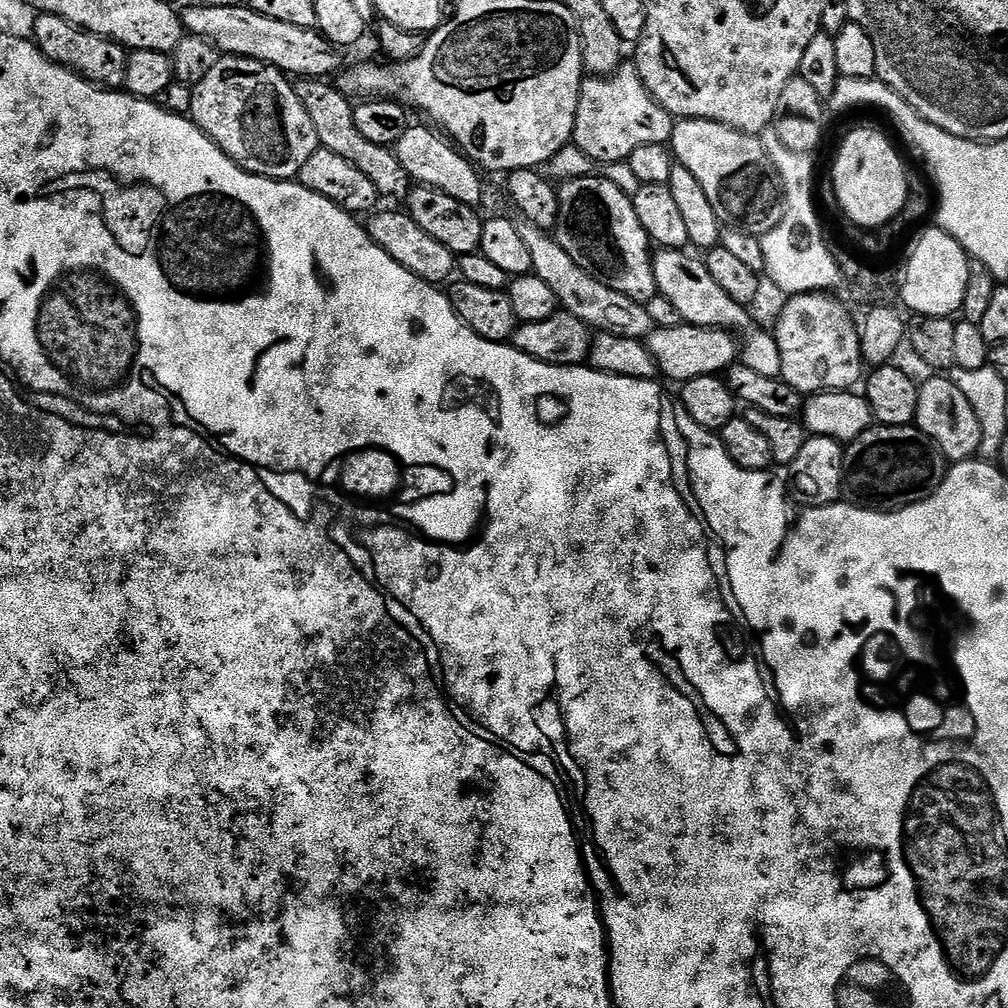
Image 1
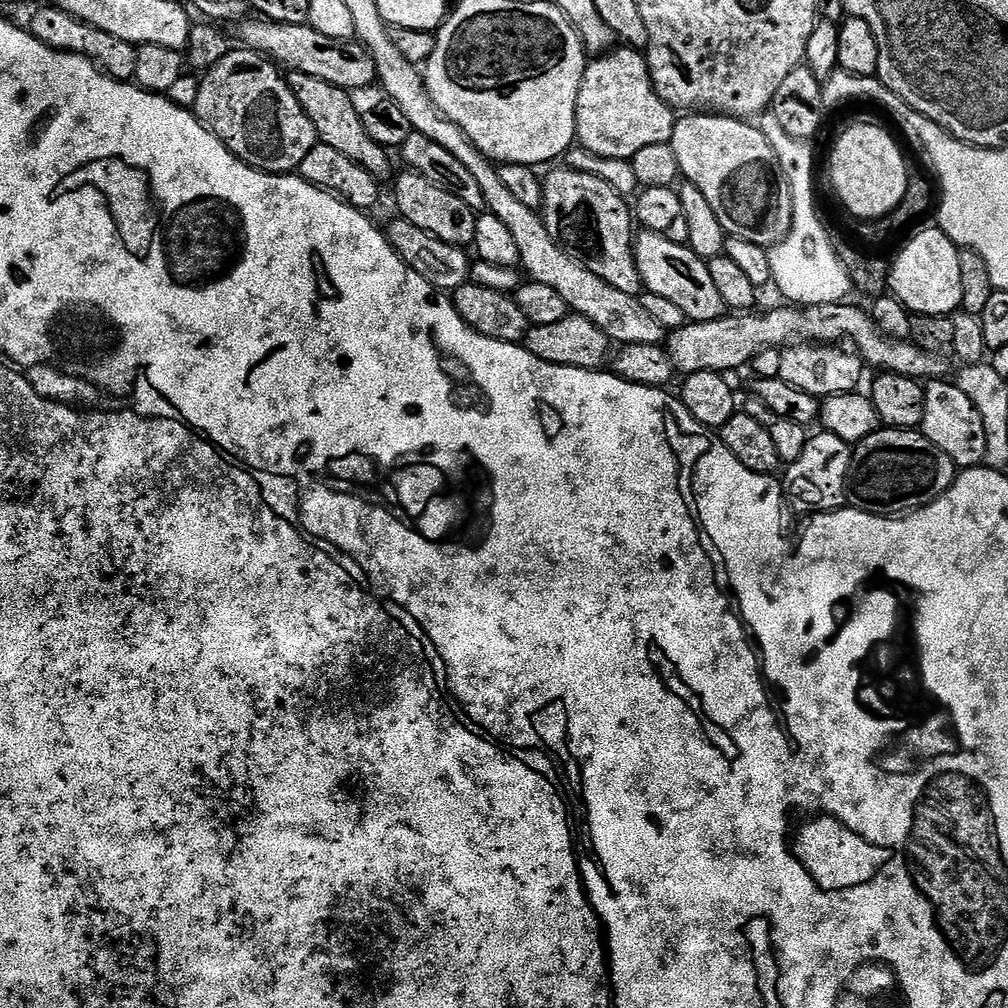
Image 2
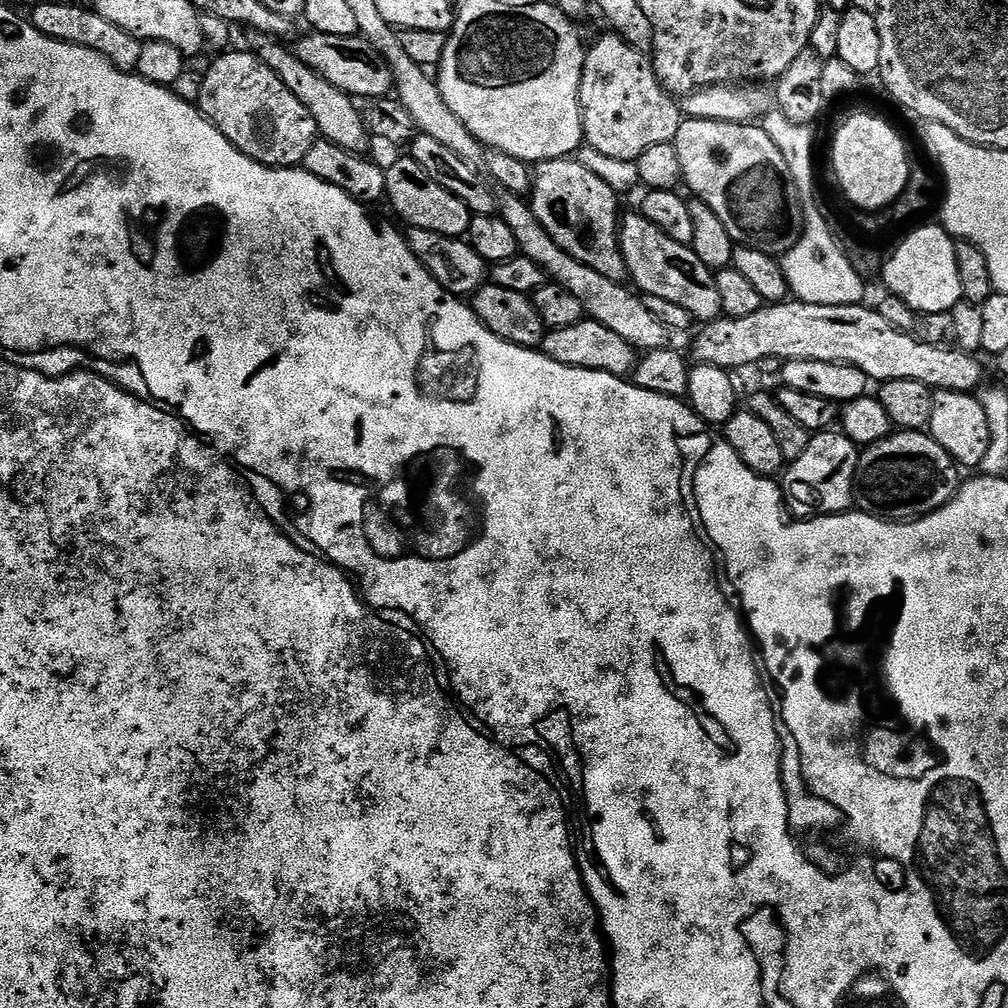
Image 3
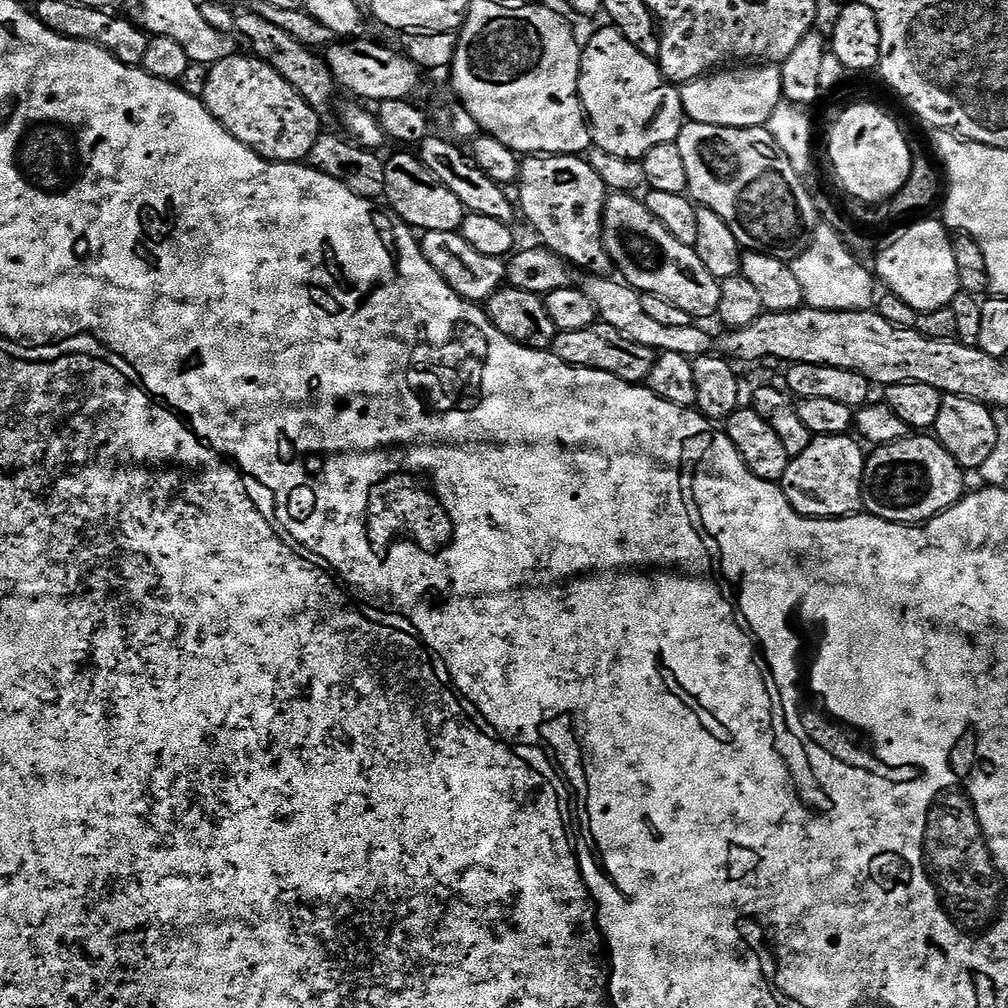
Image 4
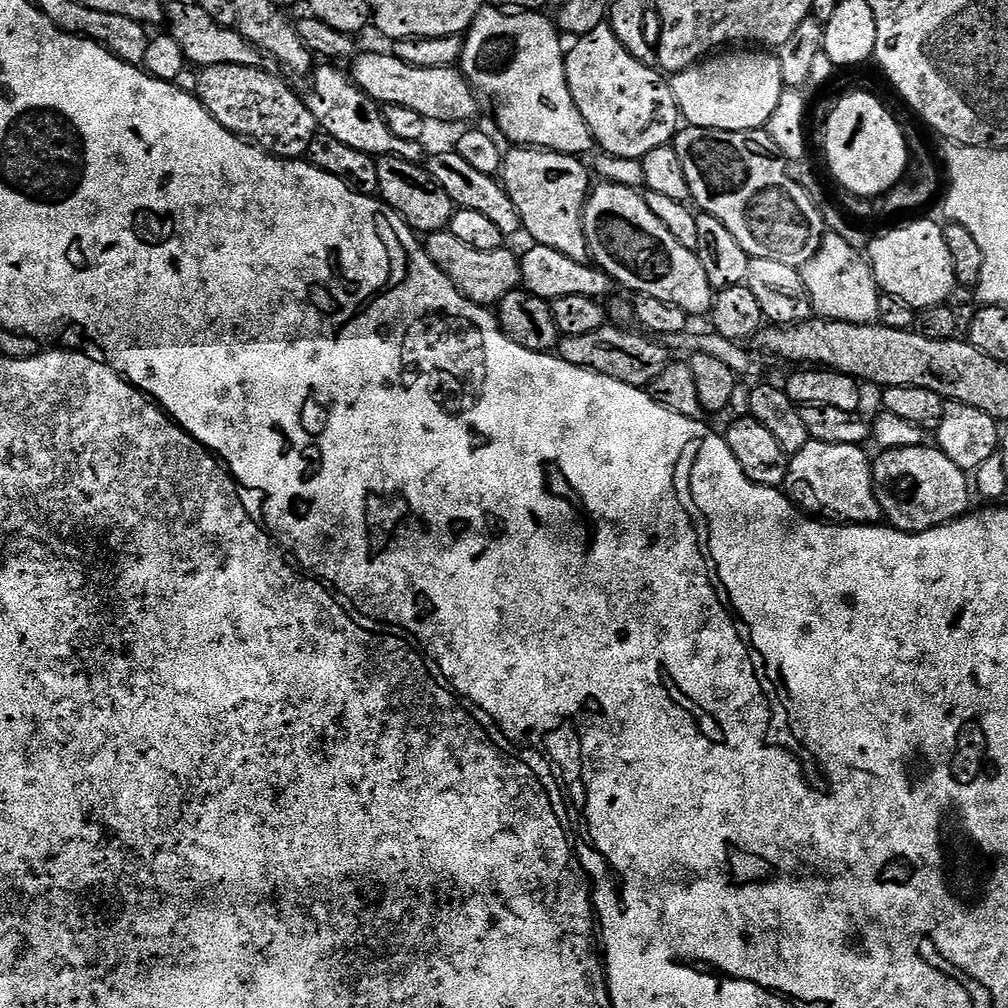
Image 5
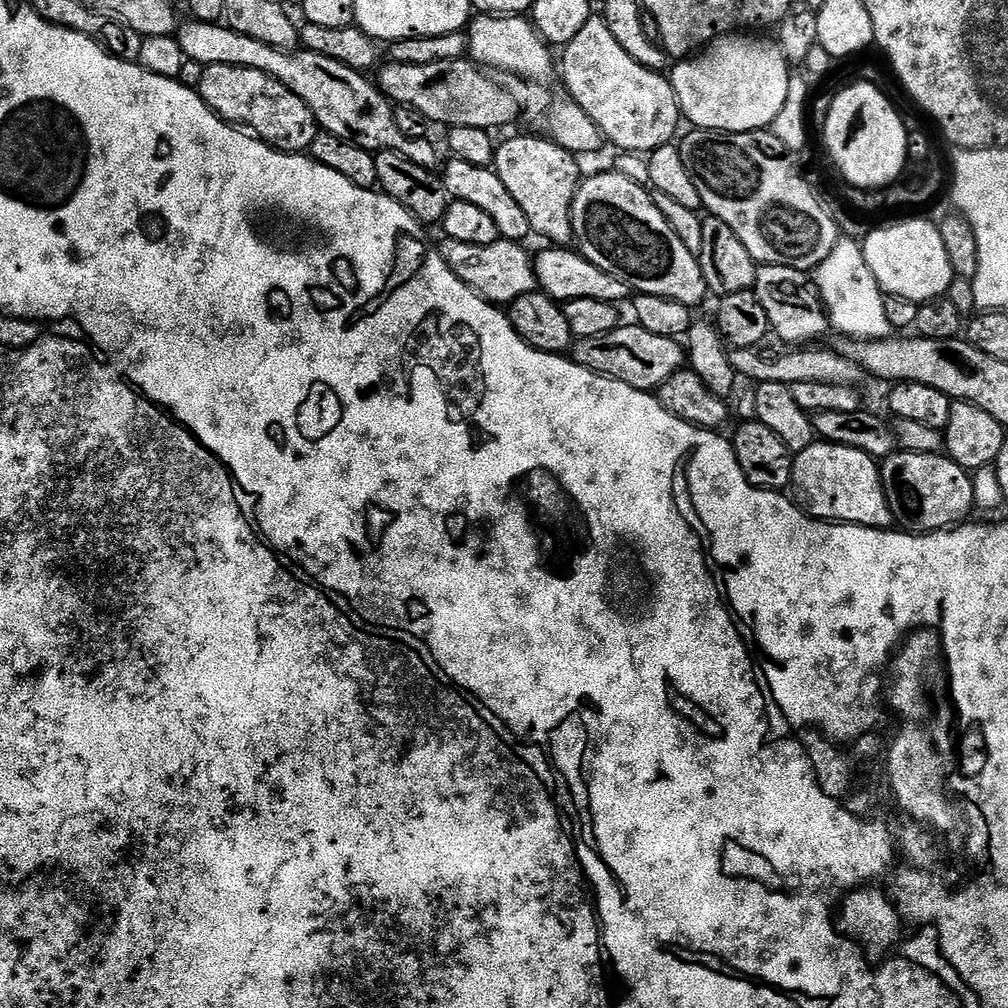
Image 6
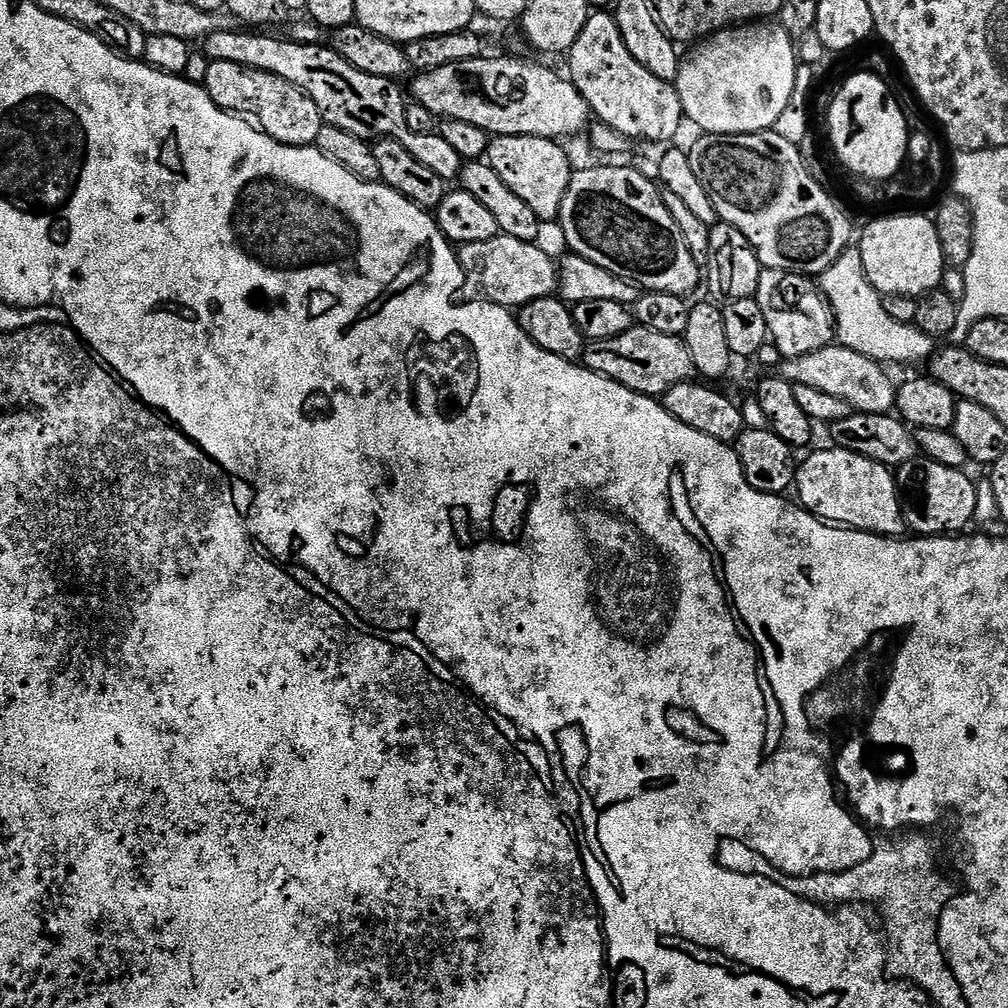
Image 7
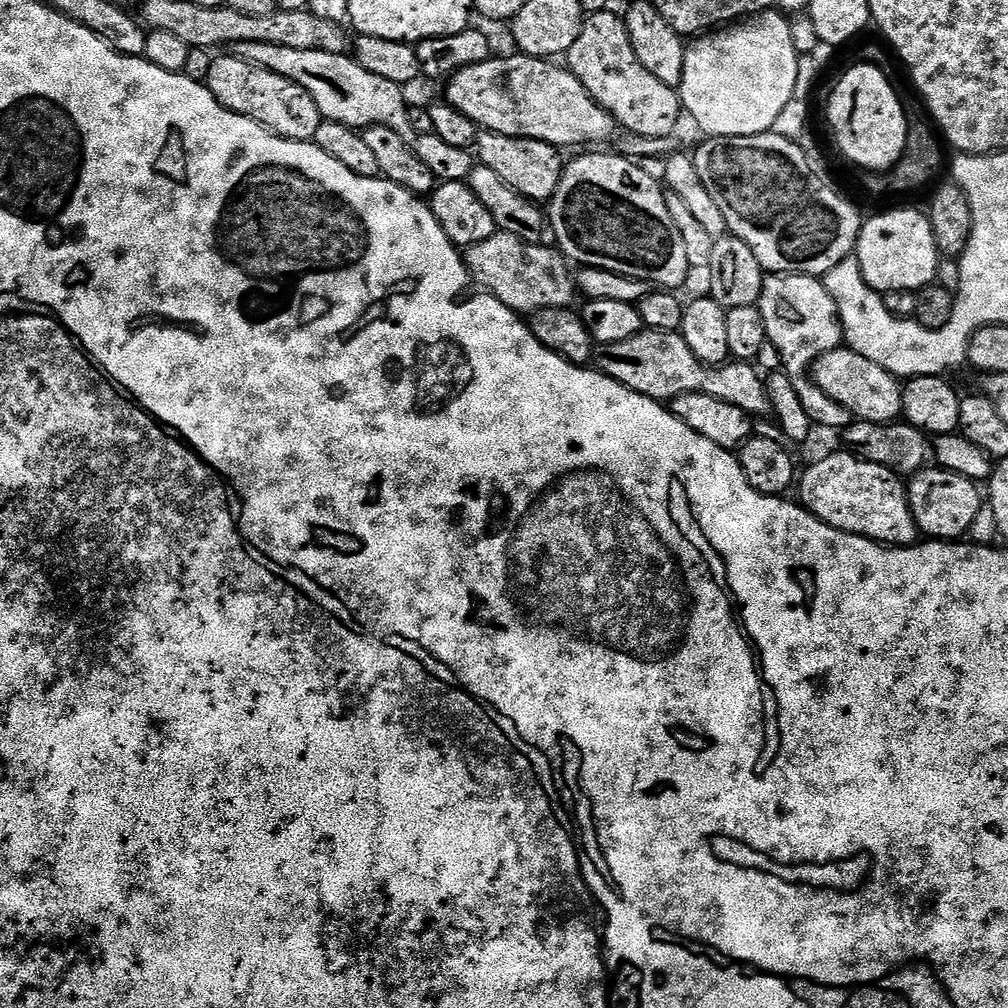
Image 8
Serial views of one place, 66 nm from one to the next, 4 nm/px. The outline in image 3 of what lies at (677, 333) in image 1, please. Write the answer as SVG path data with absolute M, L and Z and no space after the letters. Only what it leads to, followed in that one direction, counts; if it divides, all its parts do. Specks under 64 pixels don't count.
M789 298L783 302L768 302L754 314L746 314L746 318L730 318L721 315L715 320L709 320L703 325L699 333L695 333L690 349L690 356L696 364L709 364L729 370L744 368L747 364L756 366L764 358L778 358L783 362L789 360L813 360L827 364L849 364L862 374L866 374L869 381L883 382L910 378L914 382L922 382L933 390L954 390L955 392L975 393L984 380L984 368L976 361L975 355L960 351L955 346L930 346L926 342L917 340L915 335L900 332L875 307L864 308L863 303L847 304L846 306L822 306L811 304L805 300Z

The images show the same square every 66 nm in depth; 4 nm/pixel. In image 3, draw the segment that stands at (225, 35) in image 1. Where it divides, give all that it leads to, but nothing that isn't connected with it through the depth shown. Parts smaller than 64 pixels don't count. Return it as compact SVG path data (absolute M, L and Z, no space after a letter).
M309 31L307 35L294 44L296 56L302 58L302 62L306 62L310 70L318 70L318 74L322 74L326 82L338 86L338 90L342 90L347 96L368 96L367 99L373 101L387 97L393 91L390 66L382 54L361 35L339 36L314 31Z

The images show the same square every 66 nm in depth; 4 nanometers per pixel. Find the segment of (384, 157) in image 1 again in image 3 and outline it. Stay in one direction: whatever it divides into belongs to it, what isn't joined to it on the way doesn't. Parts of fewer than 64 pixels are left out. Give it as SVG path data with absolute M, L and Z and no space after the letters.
M249 31L247 35L247 47L266 66L270 66L270 70L274 70L278 78L282 78L290 94L294 94L298 102L302 102L306 110L310 110L316 123L316 131L323 139L334 142L334 146L342 146L342 150L361 154L369 151L367 148L370 133L368 127L364 125L364 113L359 107L356 109L357 101L353 97L338 90L338 86L333 86L331 82L326 82L326 78L322 78L318 70L310 70L310 66L306 66L306 62L302 62L302 58L298 58L295 51L283 39L255 31Z

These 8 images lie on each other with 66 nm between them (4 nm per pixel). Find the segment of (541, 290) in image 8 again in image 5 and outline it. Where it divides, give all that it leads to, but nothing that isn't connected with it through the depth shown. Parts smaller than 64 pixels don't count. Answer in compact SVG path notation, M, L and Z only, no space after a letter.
M450 230L429 232L426 236L426 247L430 258L454 282L454 286L468 300L475 304L496 306L506 294L517 291L520 282L520 256L512 253L508 246L498 250L474 250L474 246L466 246L466 242L454 238Z

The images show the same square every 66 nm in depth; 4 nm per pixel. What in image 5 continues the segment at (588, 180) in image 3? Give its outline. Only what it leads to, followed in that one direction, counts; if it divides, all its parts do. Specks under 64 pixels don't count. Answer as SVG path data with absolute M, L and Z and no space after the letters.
M512 146L504 152L502 183L510 194L514 206L520 215L523 231L529 232L535 243L550 246L558 250L558 254L566 254L566 258L574 258L574 262L585 262L589 259L588 238L584 233L584 204L588 201L590 183L588 172L584 169L584 160L567 156L561 152L549 152L542 148Z

